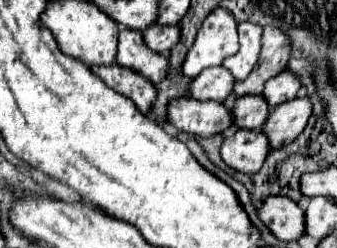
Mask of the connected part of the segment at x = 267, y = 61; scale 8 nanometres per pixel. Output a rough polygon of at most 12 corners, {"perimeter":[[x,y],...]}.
{"perimeter":[[264,27],[260,61],[232,97],[262,93],[286,69],[290,37]]}

